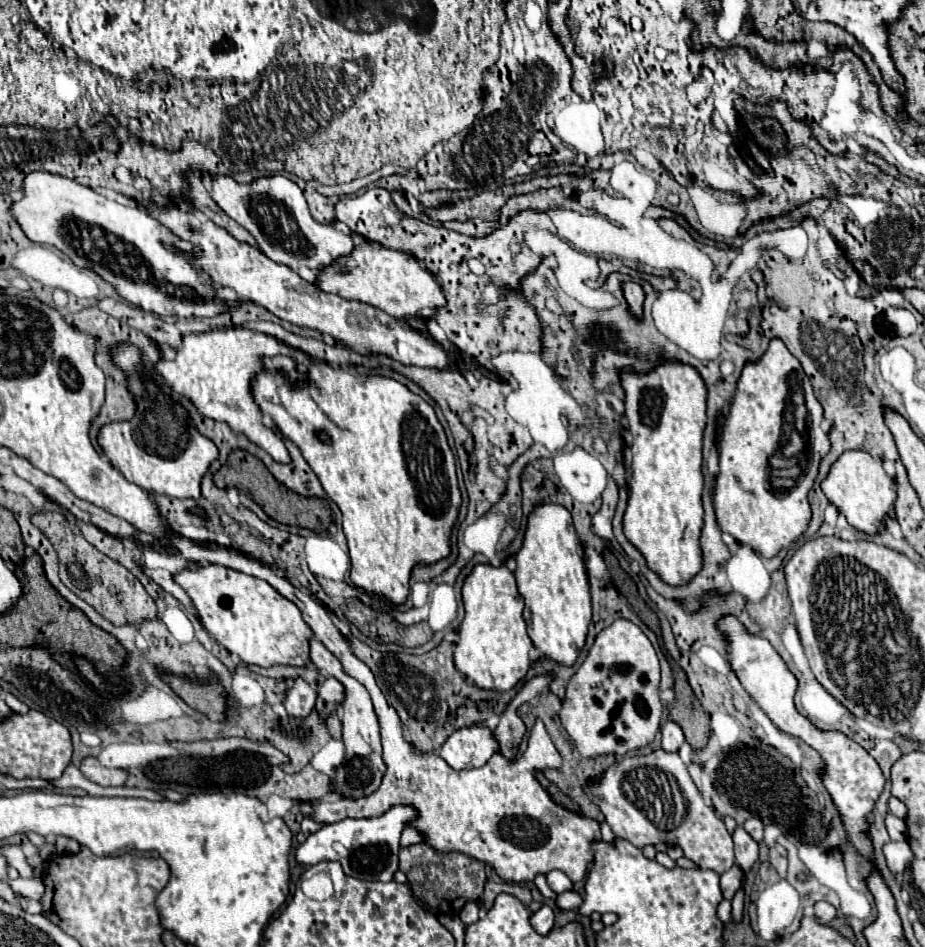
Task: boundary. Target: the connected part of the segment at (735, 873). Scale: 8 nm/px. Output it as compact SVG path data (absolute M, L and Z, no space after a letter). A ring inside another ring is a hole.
M737 866L729 868L729 872L721 874L721 882L719 882L719 886L721 886L723 898L731 900L731 898L733 898L733 894L737 892L737 888L741 886L741 870L739 870Z

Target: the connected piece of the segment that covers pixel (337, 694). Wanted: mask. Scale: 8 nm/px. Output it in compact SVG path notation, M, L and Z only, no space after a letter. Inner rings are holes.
M327 678L327 680L318 683L318 698L320 702L323 702L323 705L329 702L343 704L345 688L343 688L343 684L339 680Z

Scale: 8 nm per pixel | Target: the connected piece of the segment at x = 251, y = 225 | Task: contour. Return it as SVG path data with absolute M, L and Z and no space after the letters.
M217 176L211 178L211 188L213 200L225 210L225 214L249 230L273 262L293 268L303 280L317 282L317 276L327 266L335 264L341 256L349 256L355 248L351 234L343 234L333 226L323 226L311 218L303 192L285 176L259 178L251 186L243 186L231 176Z

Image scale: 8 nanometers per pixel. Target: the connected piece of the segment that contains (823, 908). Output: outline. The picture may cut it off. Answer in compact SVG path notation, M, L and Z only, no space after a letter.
M817 902L815 904L815 920L819 924L829 924L835 918L835 914L837 914L837 910L829 902Z

